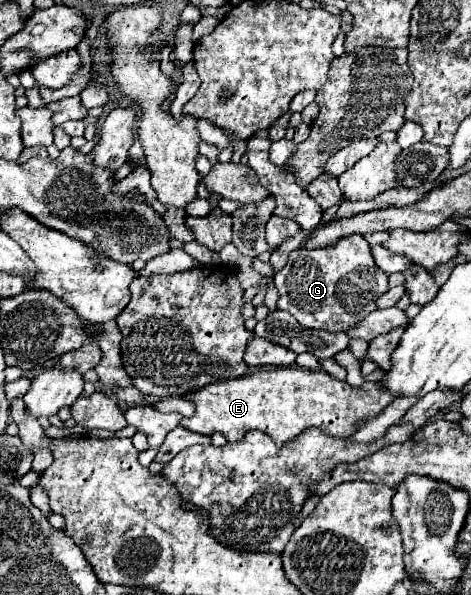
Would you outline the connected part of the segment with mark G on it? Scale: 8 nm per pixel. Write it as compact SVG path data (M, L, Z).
M363 235L343 237L333 247L291 251L287 265L275 275L275 287L279 291L279 301L277 301L279 309L289 311L305 327L325 329L325 331L345 331L345 329L357 327L361 319L365 319L371 311L377 309L375 301L389 289L387 275L381 273L381 269L377 269L369 253L369 243L365 241Z

